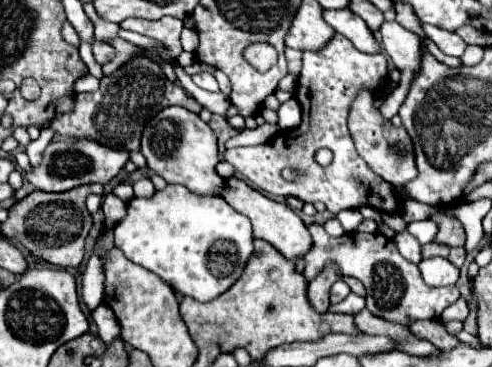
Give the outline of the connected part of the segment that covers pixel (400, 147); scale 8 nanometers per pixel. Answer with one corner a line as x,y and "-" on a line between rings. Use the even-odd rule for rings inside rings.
370,92
358,94
358,100
352,102
350,116
348,116
348,128
352,134
352,140
356,144
358,154
366,160
366,164
380,174
386,182
404,186
406,182
414,180
418,170
416,170
416,156
414,156
414,146
412,140
406,132
404,126
394,128
390,120
386,120
380,110
374,106
374,96

